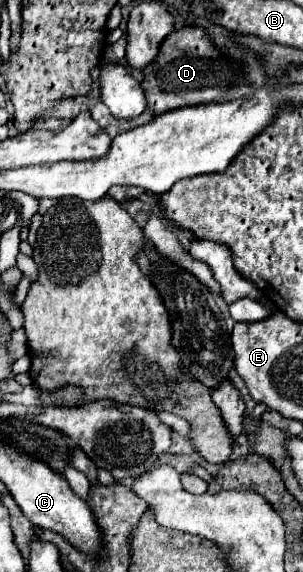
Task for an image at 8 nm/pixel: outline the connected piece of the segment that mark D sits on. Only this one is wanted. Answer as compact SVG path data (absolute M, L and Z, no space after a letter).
M186 24L180 30L168 34L160 44L156 58L142 70L144 92L152 116L164 114L168 110L208 104L216 98L240 88L248 76L248 64L238 62L224 54L210 38L208 30L196 24Z

